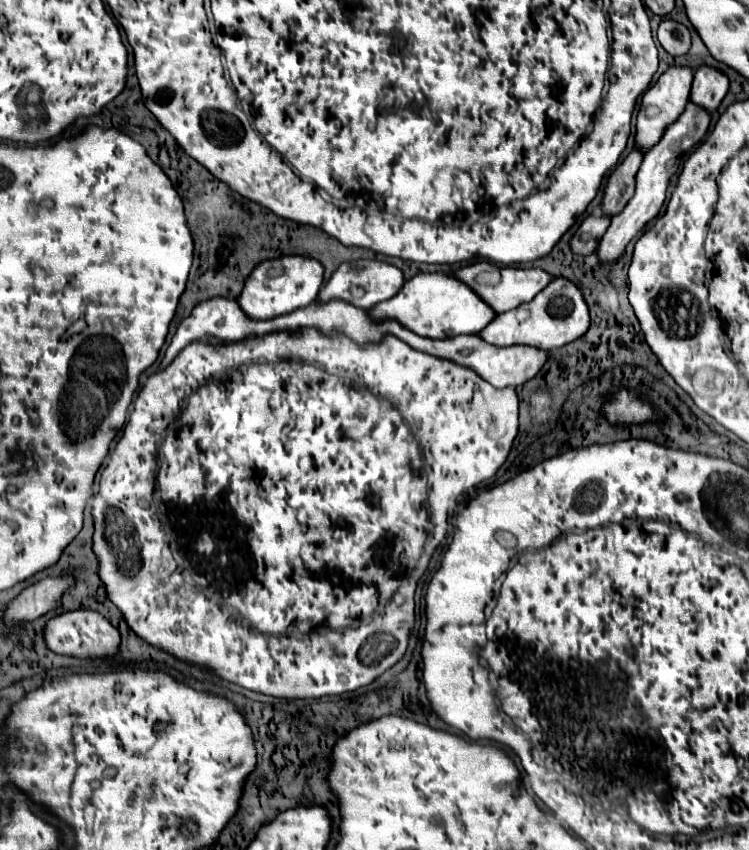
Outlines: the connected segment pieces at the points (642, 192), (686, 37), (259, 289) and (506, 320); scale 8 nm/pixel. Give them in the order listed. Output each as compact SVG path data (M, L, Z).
M688 103L686 109L684 109L684 113L666 129L666 133L660 139L660 143L648 151L648 155L644 157L644 161L640 165L640 171L636 175L636 193L634 193L634 197L628 201L628 205L624 207L624 211L612 219L608 231L602 235L602 239L598 243L596 255L598 255L600 263L618 261L622 257L626 245L646 227L648 221L652 221L660 213L660 209L664 205L664 199L666 199L666 189L668 189L668 183L670 183L672 175L678 171L680 161L684 159L684 155L694 145L698 145L704 139L704 135L708 131L708 125L710 125L710 113L704 111L704 109L700 109L698 105Z
M662 21L658 27L658 41L660 45L674 57L684 55L690 49L690 33L684 25L676 21Z
M292 255L274 261L264 261L246 279L244 291L238 297L238 305L254 321L274 319L292 313L300 307L310 305L318 297L318 291L322 287L322 275L324 275L324 267L316 259L308 259L308 257Z
M558 277L558 279L552 279L550 285L546 285L540 291L540 295L536 295L532 301L518 305L516 309L510 309L508 313L498 313L494 321L486 325L482 333L478 333L478 337L498 347L530 345L542 351L552 351L582 337L588 331L588 325L590 325L588 305L580 289L572 281Z

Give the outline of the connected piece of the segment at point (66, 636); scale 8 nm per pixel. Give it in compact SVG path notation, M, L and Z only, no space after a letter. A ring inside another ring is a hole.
M76 611L76 613L62 613L46 623L46 645L50 651L58 655L70 657L104 657L118 651L120 635L118 631L96 611Z

